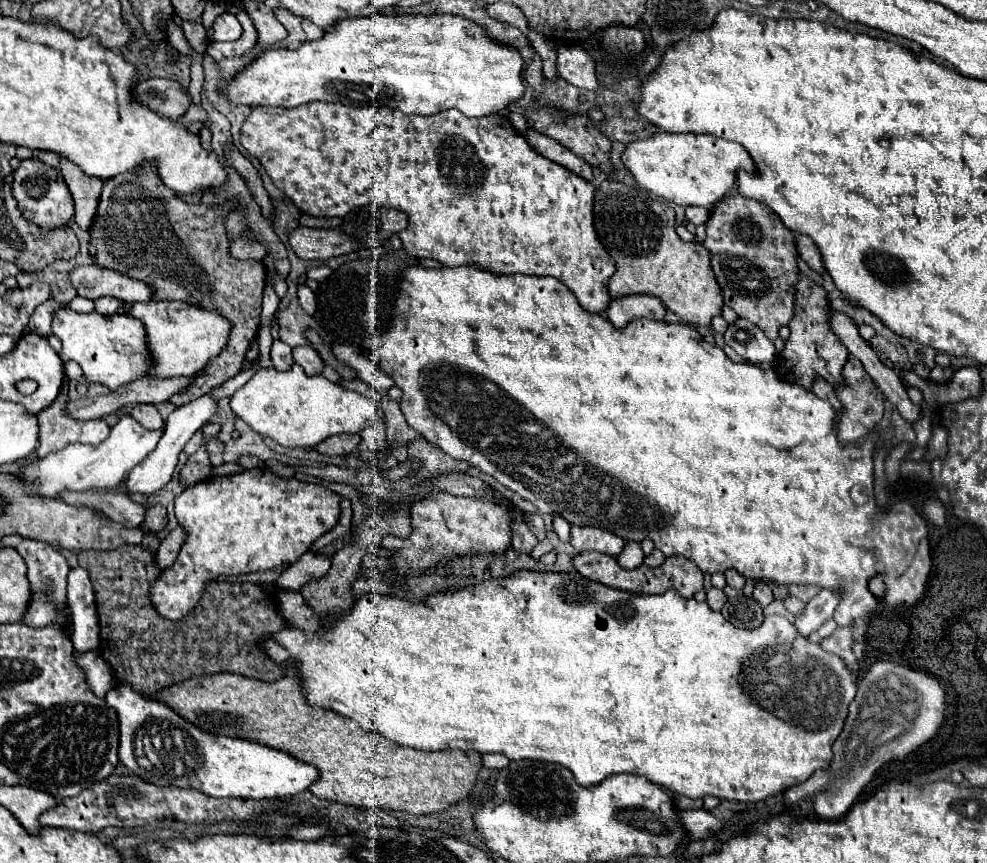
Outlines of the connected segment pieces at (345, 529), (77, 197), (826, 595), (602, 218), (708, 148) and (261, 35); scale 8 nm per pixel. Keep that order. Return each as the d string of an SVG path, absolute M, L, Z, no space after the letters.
M344 498L340 503L341 516L338 524L325 535L321 536L310 548L315 553L320 553L327 545L336 541L339 538L344 538L351 535L351 521L353 511L350 500Z
M60 159L62 167L62 177L70 187L72 199L76 203L76 215L74 221L82 231L90 231L92 221L96 217L98 201L100 201L100 191L102 191L102 181L96 177L84 175L74 163L68 159Z
M822 589L818 595L814 595L810 599L810 603L806 605L806 609L796 617L796 627L802 635L810 635L814 633L824 621L828 621L838 605L838 595L832 591Z
M606 179L594 197L594 223L602 245L616 261L616 273L610 279L610 295L656 295L684 323L692 327L710 327L712 317L722 313L722 293L710 265L710 253L700 243L684 243L674 227L674 209L642 189L626 187L620 181Z
M656 133L644 141L628 143L622 161L642 189L670 199L676 205L700 205L708 209L734 187L740 169L748 173L758 171L740 143L696 133Z
M248 1L248 13L258 31L258 45L266 47L288 35L284 25L280 25L280 21L274 17L272 9L268 9L262 1Z

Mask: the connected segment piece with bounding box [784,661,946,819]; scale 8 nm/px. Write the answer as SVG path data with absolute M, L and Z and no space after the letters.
M890 661L874 663L872 669L864 675L864 679L858 683L858 695L850 703L850 713L848 713L846 725L844 725L842 733L838 735L838 739L832 747L836 757L834 757L830 769L828 771L816 771L808 781L804 781L796 787L790 787L784 793L784 801L786 801L788 809L792 811L792 815L804 819L814 809L814 801L812 801L814 795L820 793L820 817L824 817L824 815L828 815L824 819L844 817L848 813L848 809L852 807L852 803L856 801L858 793L872 781L874 773L884 763L904 759L910 751L918 749L930 737L934 737L944 723L944 715L946 715L946 693L934 677L920 673L920 671L914 671L910 667L904 667L904 665L890 663Z

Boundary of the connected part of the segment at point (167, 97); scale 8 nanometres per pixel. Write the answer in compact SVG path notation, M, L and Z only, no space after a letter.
M172 79L140 81L134 87L134 97L142 105L150 107L152 111L168 119L180 119L192 105L188 91L178 81Z

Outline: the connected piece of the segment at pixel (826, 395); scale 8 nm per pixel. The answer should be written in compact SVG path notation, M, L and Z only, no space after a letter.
M816 377L816 381L812 383L812 393L814 393L816 397L820 397L820 399L830 401L830 403L836 407L836 411L840 413L840 401L838 401L838 397L836 397L836 393L834 393L834 387L828 385L828 381L824 383L822 377Z

